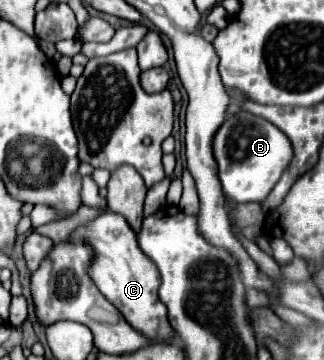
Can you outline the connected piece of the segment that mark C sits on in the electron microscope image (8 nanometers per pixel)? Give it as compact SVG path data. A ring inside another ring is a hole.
M103 212L97 218L79 224L69 234L69 242L87 244L93 250L93 260L87 266L89 278L133 328L141 328L141 332L153 338L153 342L167 342L173 336L173 330L167 322L167 308L157 296L157 268L139 250L137 235L129 228L129 224L125 224L123 216Z

